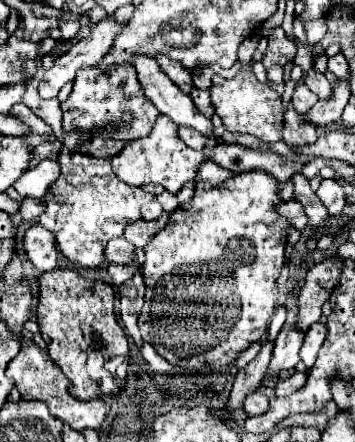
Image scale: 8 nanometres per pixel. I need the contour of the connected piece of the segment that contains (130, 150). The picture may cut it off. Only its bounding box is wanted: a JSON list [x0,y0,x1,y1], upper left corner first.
[111,115,195,195]

